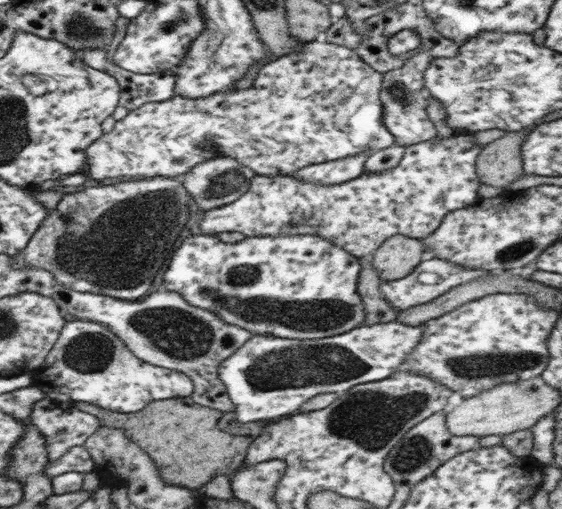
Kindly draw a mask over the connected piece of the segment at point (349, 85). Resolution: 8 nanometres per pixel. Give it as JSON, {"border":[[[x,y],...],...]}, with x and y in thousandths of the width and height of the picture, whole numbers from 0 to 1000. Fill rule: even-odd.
{"border":[[[571,75],[537,88],[516,108],[491,112],[484,122],[470,126],[452,151],[448,169],[438,177],[399,179],[383,183],[367,193],[327,194],[320,189],[306,189],[290,200],[263,200],[247,208],[244,216],[228,218],[214,236],[205,238],[201,253],[194,261],[181,261],[171,277],[162,279],[151,295],[153,322],[149,332],[157,336],[164,354],[185,354],[185,350],[210,350],[210,346],[254,346],[270,350],[278,346],[308,348],[327,342],[345,330],[356,318],[370,312],[399,308],[413,310],[429,326],[448,334],[456,346],[491,348],[514,346],[527,334],[541,332],[541,326],[566,324],[577,318],[603,314],[619,306],[630,306],[641,299],[662,299],[690,291],[703,283],[701,269],[687,255],[680,240],[680,208],[674,196],[676,159],[680,147],[648,126],[630,98],[619,98],[609,90],[580,84]]]}

